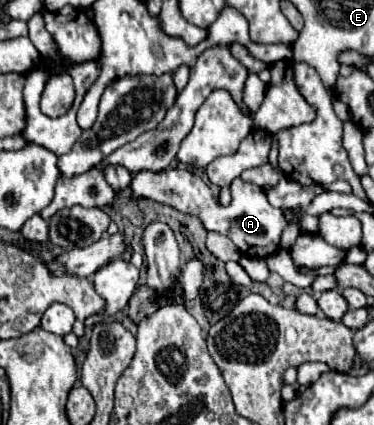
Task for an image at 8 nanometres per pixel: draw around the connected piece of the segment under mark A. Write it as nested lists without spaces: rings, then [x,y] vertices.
[[[171,167],[165,171],[139,171],[133,175],[129,189],[131,189],[131,199],[151,199],[155,203],[169,205],[179,213],[197,217],[207,231],[217,231],[229,237],[237,245],[239,253],[247,257],[267,257],[275,253],[279,249],[281,231],[287,225],[287,221],[283,219],[283,211],[273,209],[265,199],[265,191],[243,179],[241,179],[241,193],[237,193],[235,187],[235,195],[229,205],[221,205],[219,199],[209,189],[209,185],[189,169]]]

